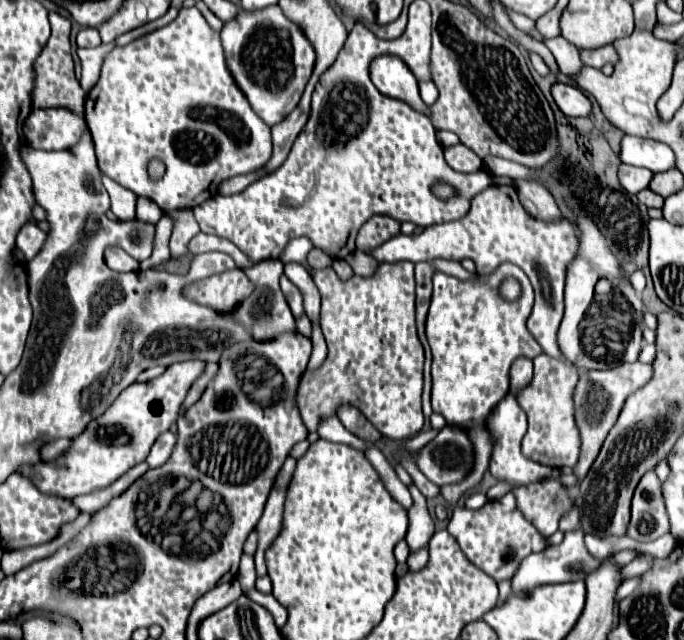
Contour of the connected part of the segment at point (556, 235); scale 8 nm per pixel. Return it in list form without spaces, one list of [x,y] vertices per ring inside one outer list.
[[[490,186],[472,198],[470,212],[464,218],[428,226],[420,234],[394,236],[392,240],[372,250],[370,254],[378,262],[400,262],[400,260],[426,262],[434,258],[446,258],[446,260],[470,258],[474,260],[476,272],[480,276],[494,272],[504,262],[520,266],[530,278],[536,292],[536,302],[528,318],[528,330],[542,346],[544,354],[568,362],[558,348],[558,328],[564,314],[564,298],[562,298],[564,272],[568,262],[576,256],[576,250],[578,250],[576,230],[566,218],[554,224],[536,220],[522,208],[514,186]]]

